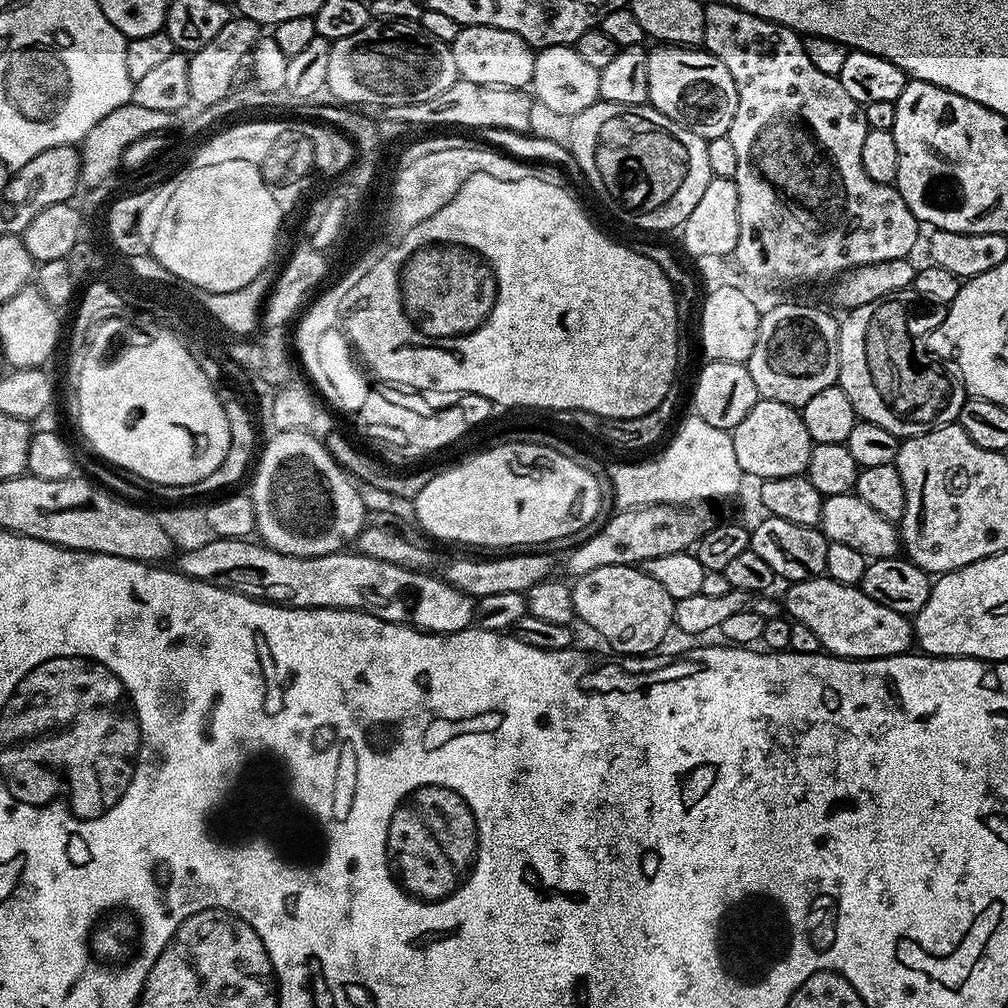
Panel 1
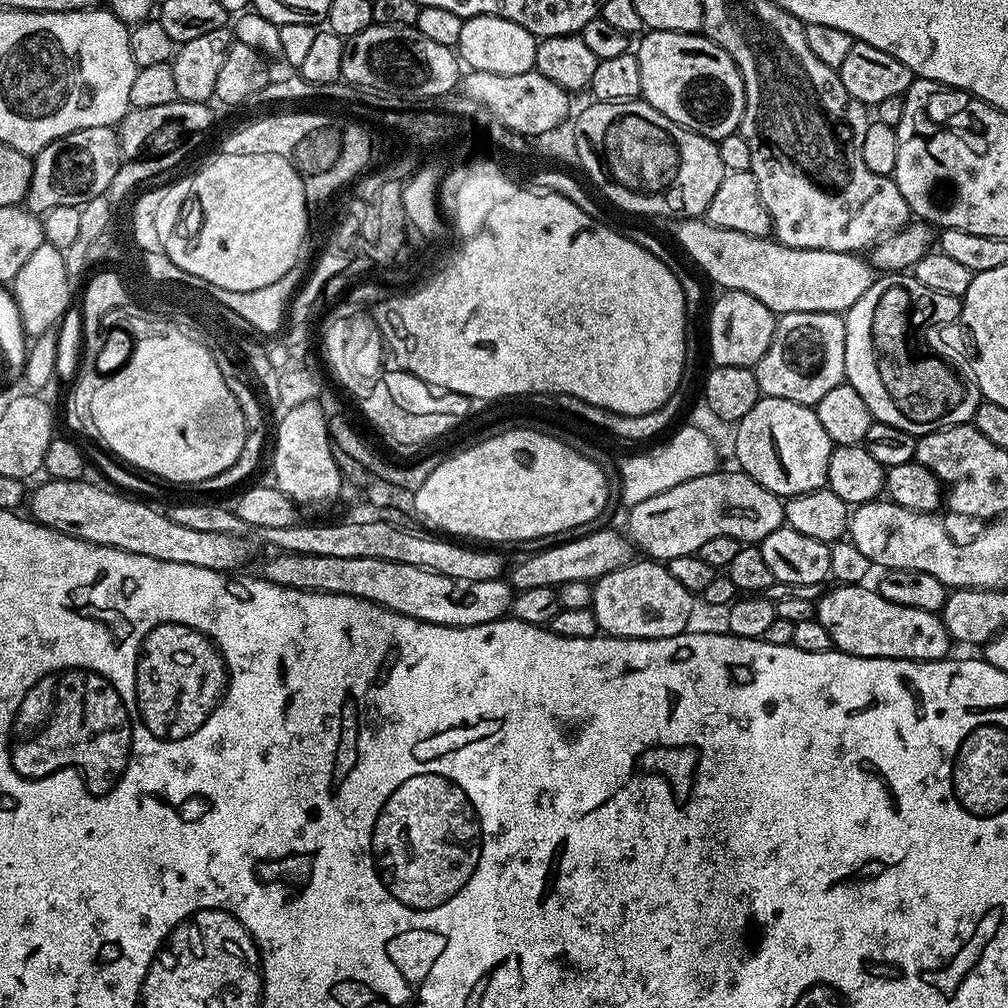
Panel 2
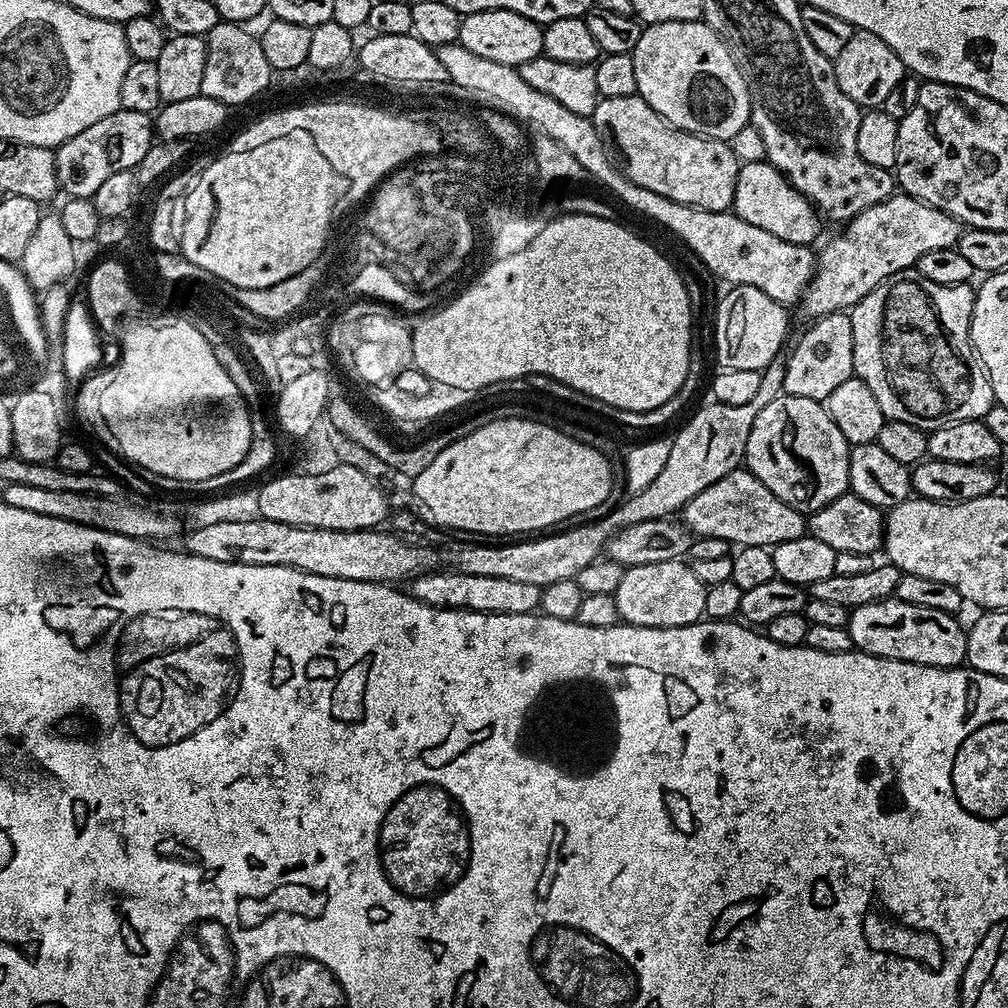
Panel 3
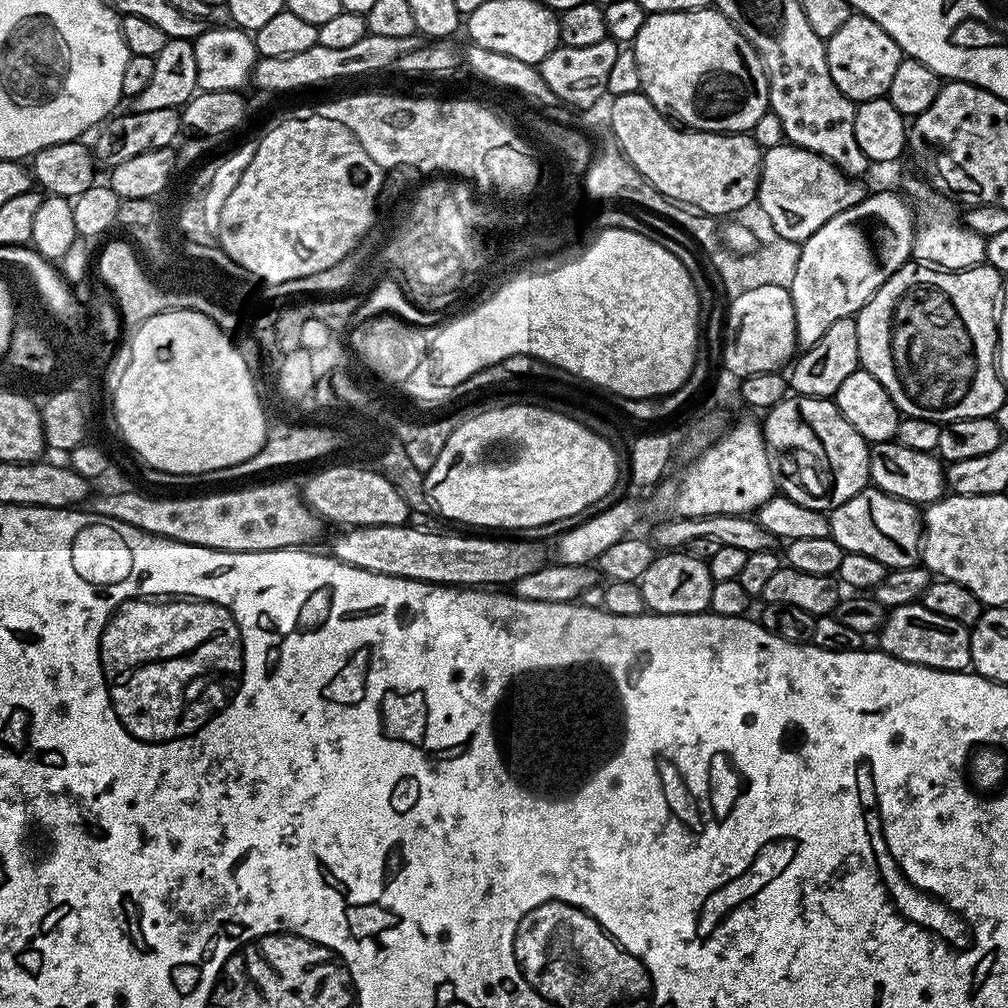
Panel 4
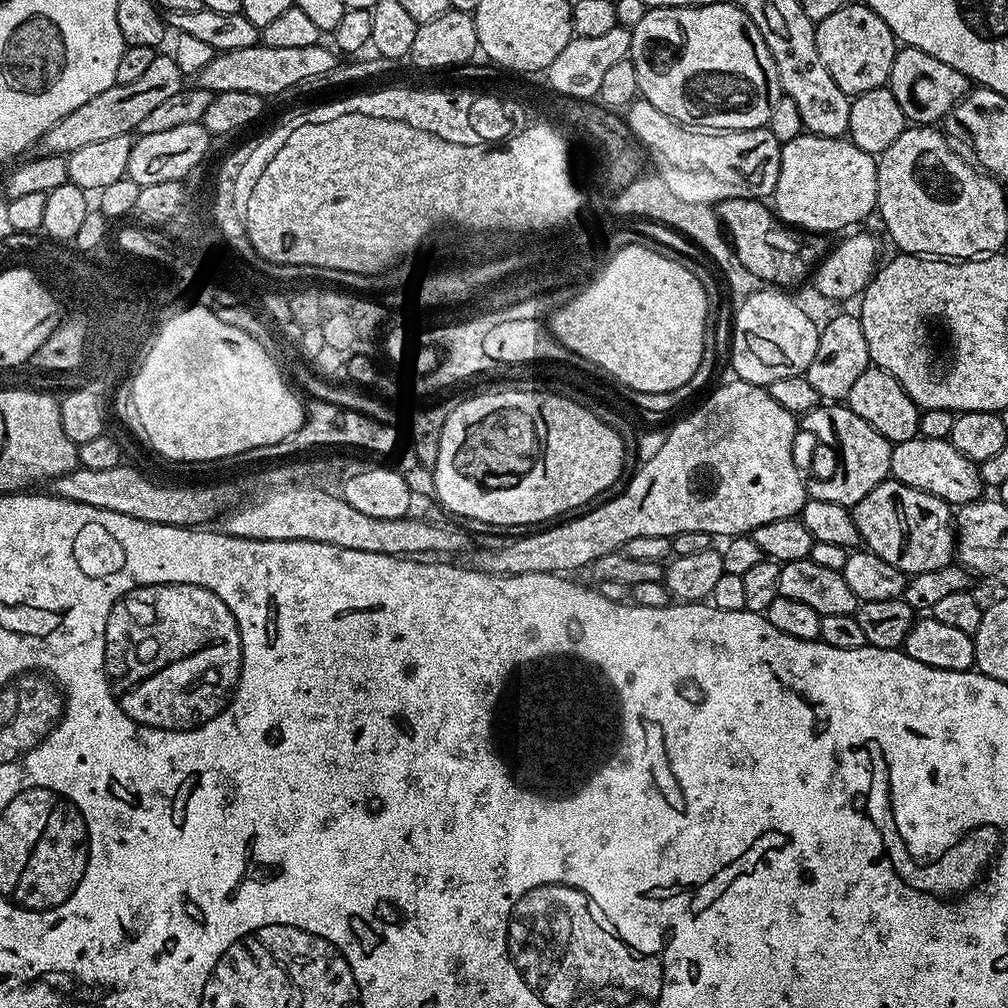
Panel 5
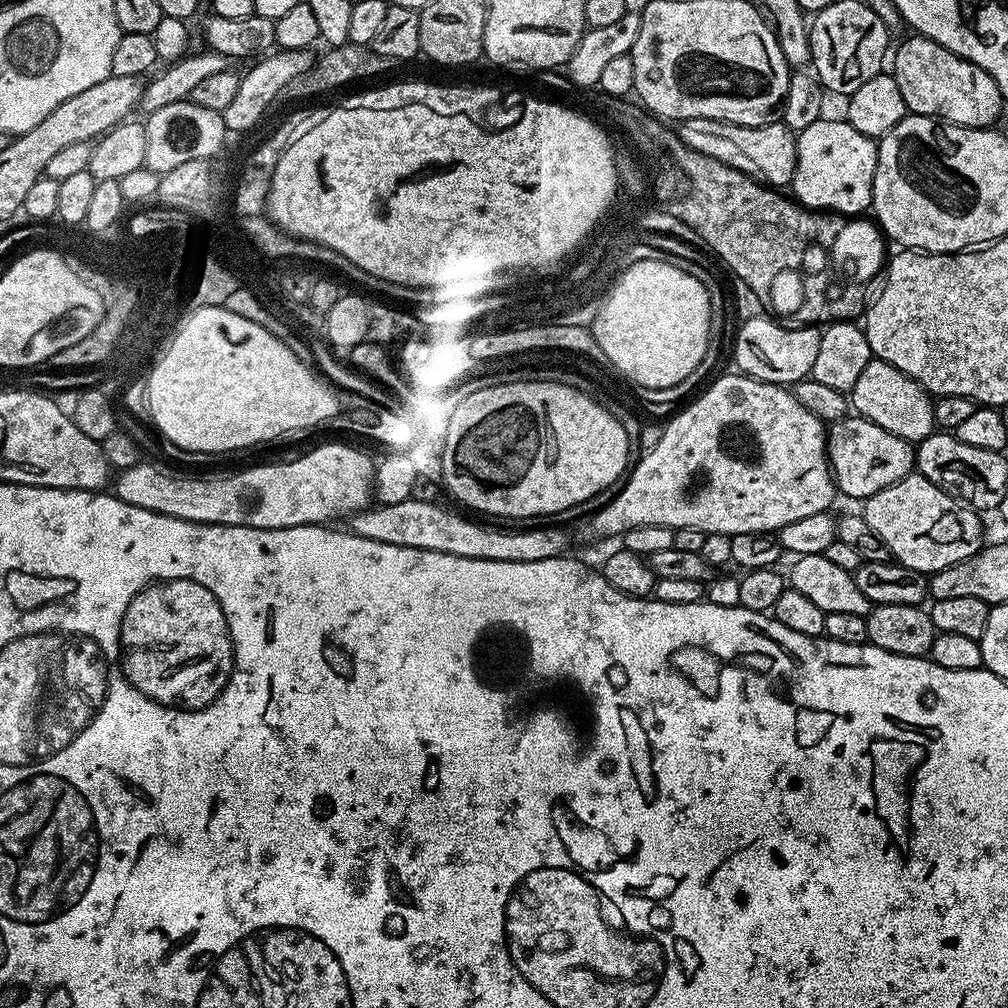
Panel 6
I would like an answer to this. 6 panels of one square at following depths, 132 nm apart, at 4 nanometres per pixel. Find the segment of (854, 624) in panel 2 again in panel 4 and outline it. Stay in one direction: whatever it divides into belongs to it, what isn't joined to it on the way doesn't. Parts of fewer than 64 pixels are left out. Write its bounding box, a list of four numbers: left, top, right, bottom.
[878,602,972,672]

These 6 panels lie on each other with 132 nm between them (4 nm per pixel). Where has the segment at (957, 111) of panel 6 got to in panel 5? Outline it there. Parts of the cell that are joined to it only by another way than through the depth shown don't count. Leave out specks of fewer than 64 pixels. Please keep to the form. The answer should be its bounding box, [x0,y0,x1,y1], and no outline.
[887,47,970,126]

